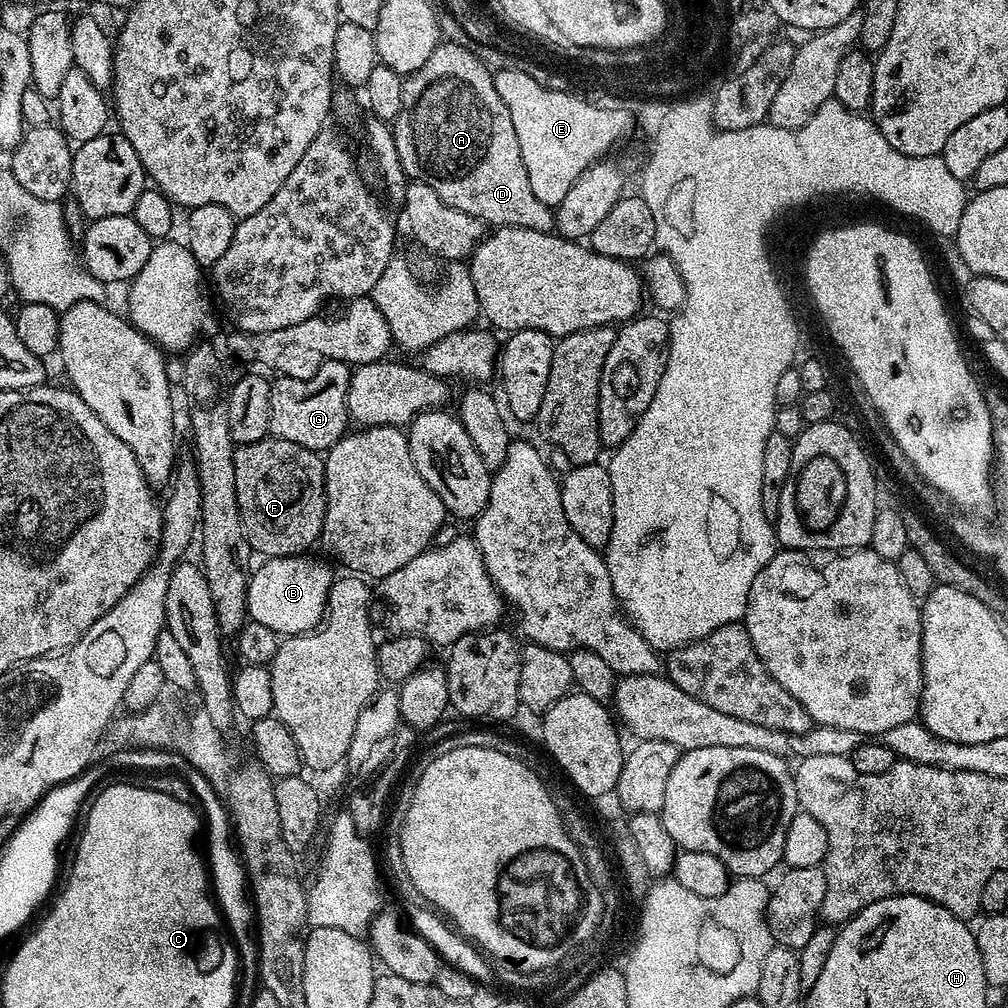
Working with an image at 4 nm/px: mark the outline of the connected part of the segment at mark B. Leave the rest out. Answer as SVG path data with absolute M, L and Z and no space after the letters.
M278 556L265 559L259 569L251 573L247 588L247 615L255 623L266 626L272 632L280 636L305 635L319 627L326 614L329 590L332 588L334 574L329 568L310 557Z

